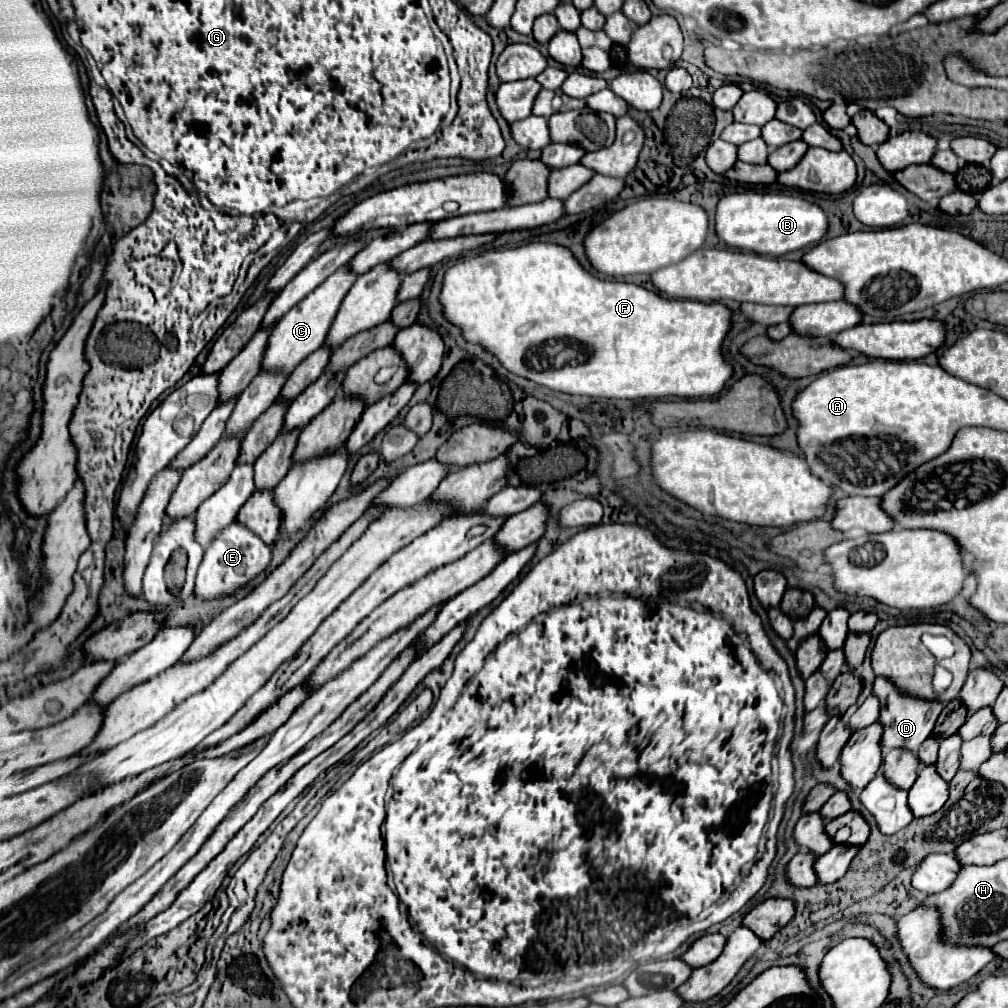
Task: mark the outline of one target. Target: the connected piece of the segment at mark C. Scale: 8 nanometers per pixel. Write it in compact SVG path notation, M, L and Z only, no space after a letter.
M344 265L334 275L330 275L320 287L316 287L306 299L302 299L292 311L288 311L280 319L280 323L274 325L274 329L268 337L266 351L264 351L264 357L260 363L260 373L274 371L274 373L288 377L296 369L296 365L300 365L300 361L304 361L310 353L320 349L324 343L324 337L336 317L336 309L340 307L340 301L344 299L344 295L348 293L348 289L352 287L354 281L356 281L356 275L352 275L352 271Z

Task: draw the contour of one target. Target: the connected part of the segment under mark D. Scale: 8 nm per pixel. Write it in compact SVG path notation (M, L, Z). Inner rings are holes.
M878 677L874 681L874 689L872 695L878 697L880 701L880 717L878 723L882 725L882 737L880 737L880 745L884 749L908 749L908 751L916 751L932 733L934 723L942 711L942 703L940 701L924 701L924 699L914 699L914 697L906 697L900 691L896 691L896 687L884 679Z

